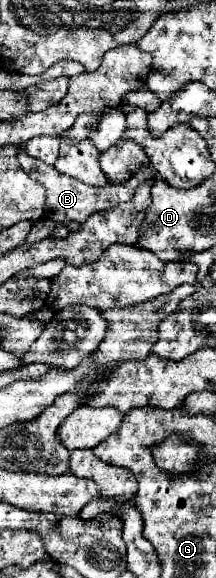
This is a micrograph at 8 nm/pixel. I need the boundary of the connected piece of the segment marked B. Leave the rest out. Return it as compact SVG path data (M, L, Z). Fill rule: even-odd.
M19 149L19 153L17 153L17 161L21 163L21 167L23 167L35 181L39 181L39 183L43 185L43 189L47 189L47 201L45 190L45 203L43 203L43 217L45 217L45 219L53 219L53 221L57 221L57 223L59 223L59 221L61 221L61 223L63 223L63 221L79 221L79 223L83 223L83 221L85 221L91 213L95 213L95 211L113 209L113 207L117 207L119 203L129 201L129 199L135 195L135 189L137 189L139 185L143 185L143 183L151 181L151 177L155 175L155 169L153 169L149 163L145 163L143 167L135 169L135 173L133 173L129 179L125 179L123 183L117 183L117 185L115 185L113 181L107 181L107 185L95 187L95 185L85 185L85 183L81 183L79 179L67 177L67 175L59 173L59 171L57 171L55 167L51 167L51 165L43 165L43 161L39 161L39 159L27 155L23 149Z

